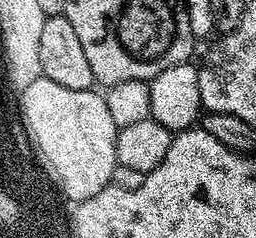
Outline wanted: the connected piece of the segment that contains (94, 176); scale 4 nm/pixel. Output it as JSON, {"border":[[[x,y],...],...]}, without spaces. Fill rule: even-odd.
{"border":[[[40,77],[23,91],[21,119],[41,170],[60,181],[68,197],[91,197],[111,186],[116,166],[118,126],[108,113],[108,105],[97,90],[64,89],[56,81]]]}

